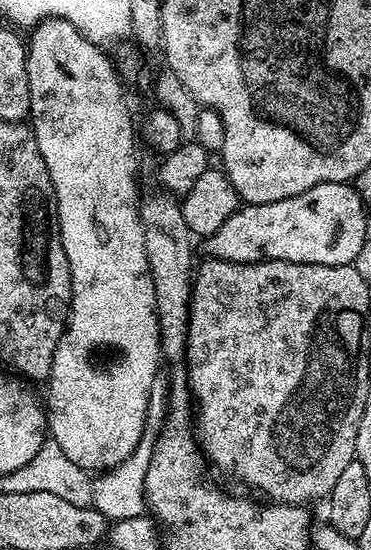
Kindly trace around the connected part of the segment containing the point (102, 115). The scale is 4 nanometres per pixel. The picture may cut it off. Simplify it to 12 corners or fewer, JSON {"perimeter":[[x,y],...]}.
{"perimeter":[[62,18],[29,118],[73,277],[47,430],[87,472],[162,369],[133,114]]}

